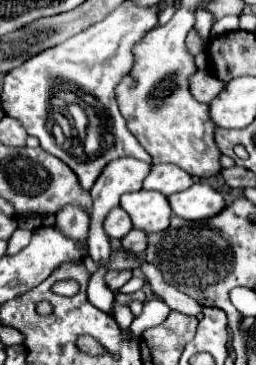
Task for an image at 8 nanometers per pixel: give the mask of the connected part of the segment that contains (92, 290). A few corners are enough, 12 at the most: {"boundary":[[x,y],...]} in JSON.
{"boundary":[[100,270],[90,278],[90,304],[112,314],[116,294],[104,284]]}

